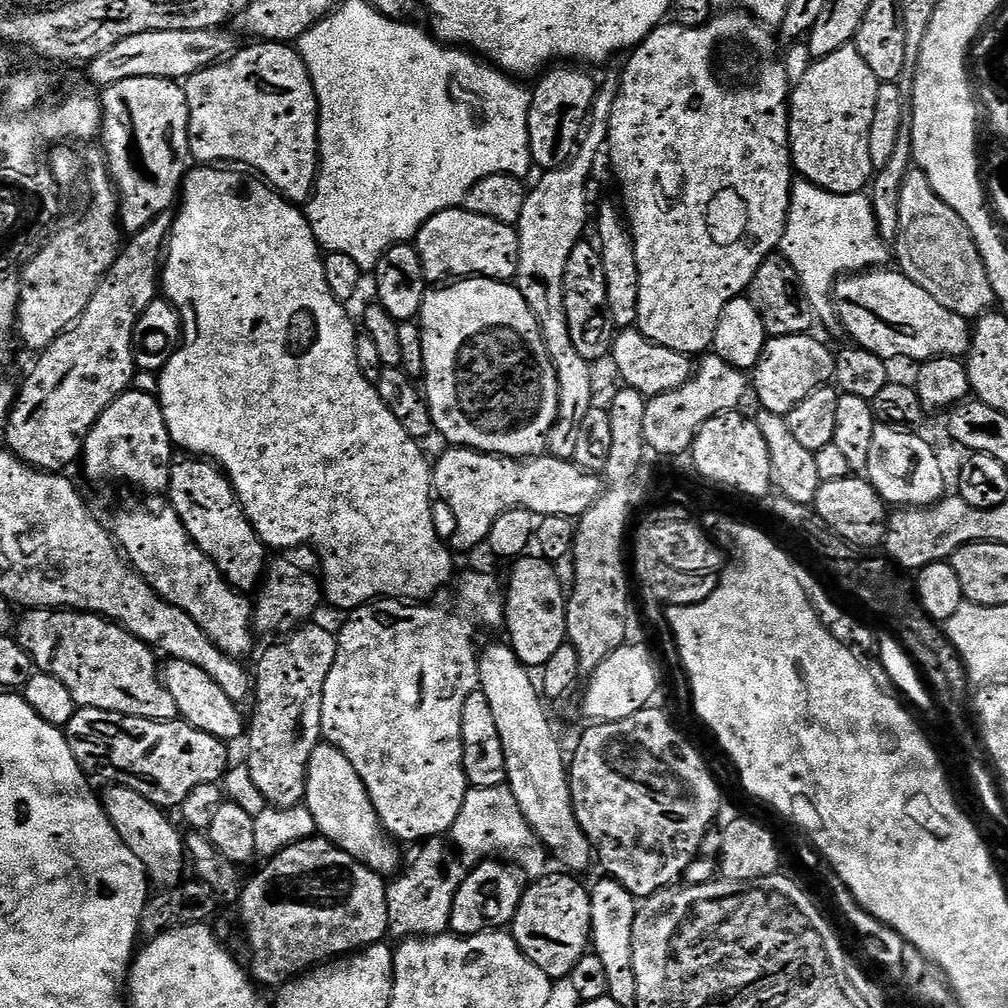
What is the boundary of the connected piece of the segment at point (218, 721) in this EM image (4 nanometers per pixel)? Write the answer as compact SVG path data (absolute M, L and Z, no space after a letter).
M169 659L167 663L168 665L165 668L163 665L162 668L162 679L170 690L170 698L174 698L178 706L179 719L206 734L214 734L214 738L225 742L233 742L232 740L238 739L239 736L241 739L245 735L246 716L245 713L244 716L240 713L241 705L232 700L230 694L226 694L226 690L222 690L218 682L214 682L214 678L210 678L206 670L185 660Z

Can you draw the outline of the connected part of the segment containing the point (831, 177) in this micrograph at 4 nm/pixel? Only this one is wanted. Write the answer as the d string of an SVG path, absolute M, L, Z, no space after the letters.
M855 43L809 63L802 82L791 89L788 106L788 147L792 149L793 169L803 179L839 196L863 193L871 185L874 169L870 162L870 122L874 122L874 105L878 103L881 83L874 78L870 66L866 66L862 54L858 54Z

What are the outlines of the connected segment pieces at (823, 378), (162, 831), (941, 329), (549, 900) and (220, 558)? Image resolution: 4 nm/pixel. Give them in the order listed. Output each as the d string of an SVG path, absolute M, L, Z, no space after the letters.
M812 334L773 336L764 343L762 358L750 376L750 384L756 387L756 400L763 411L785 418L791 417L791 412L799 404L800 407L807 405L810 394L833 383L836 352L814 337Z
M109 783L105 792L102 792L102 803L114 830L134 850L134 858L142 862L142 866L147 870L153 885L175 886L181 883L180 875L186 868L186 840L178 829L172 825L172 820L165 809L159 808L154 802L142 798L134 790L130 790L121 784Z
M865 270L859 274L849 274L836 281L836 286L832 289L832 299L836 306L836 319L839 327L841 329L844 327L845 330L856 339L853 341L855 341L859 347L870 350L889 362L895 362L899 356L904 360L916 360L915 362L934 360L938 356L955 356L957 358L967 357L968 353L972 350L972 333L974 331L969 317L954 314L954 310L946 310L946 306L942 306L942 302L938 302L938 298L930 298L930 294L926 294L926 290L922 290L922 286L918 286L909 276L905 276L903 272L899 270L893 270L893 272L884 271L888 270Z
M549 874L541 876L535 881L533 886L525 887L524 897L514 914L510 925L510 934L516 940L517 946L554 982L560 982L560 979L571 977L574 966L589 951L592 938L592 893L587 887L583 888L579 884L577 877L572 874L563 874L564 876L555 876Z
M207 458L184 459L188 460L177 459L173 463L166 489L167 499L178 518L182 518L182 526L186 526L198 550L212 559L224 579L237 592L255 593L266 575L266 545L248 520L224 469Z

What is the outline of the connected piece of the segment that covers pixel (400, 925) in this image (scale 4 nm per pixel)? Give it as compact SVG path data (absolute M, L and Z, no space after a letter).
M447 839L426 840L417 848L420 849L409 860L407 857L402 871L388 884L388 930L396 942L445 935L450 929L454 898L466 875L465 861L453 851Z

